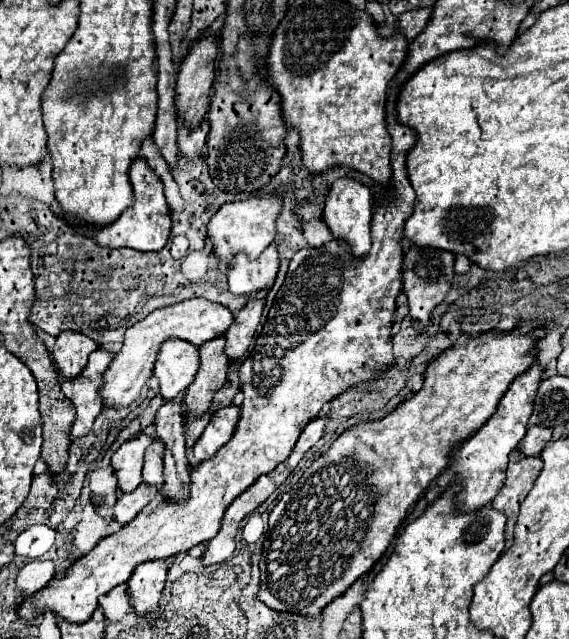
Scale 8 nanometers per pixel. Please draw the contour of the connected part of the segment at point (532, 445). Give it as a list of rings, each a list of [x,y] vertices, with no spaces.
[[[528,427],[522,443],[520,443],[520,451],[524,455],[540,455],[540,451],[544,449],[544,445],[552,439],[552,429],[548,427]]]

